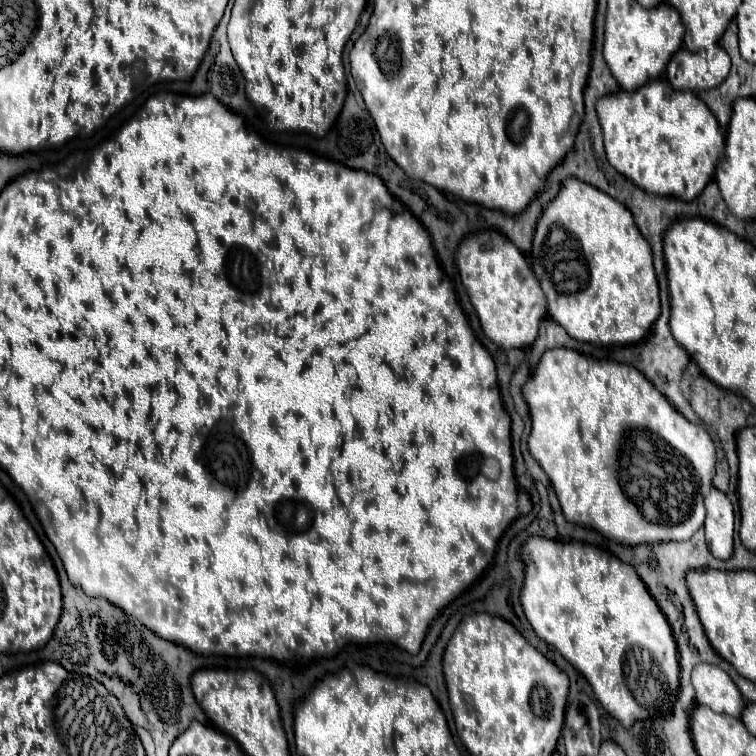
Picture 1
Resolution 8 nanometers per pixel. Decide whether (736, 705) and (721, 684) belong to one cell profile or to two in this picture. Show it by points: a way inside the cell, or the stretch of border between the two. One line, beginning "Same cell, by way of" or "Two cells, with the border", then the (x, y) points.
Same cell, by way of (736, 701)

